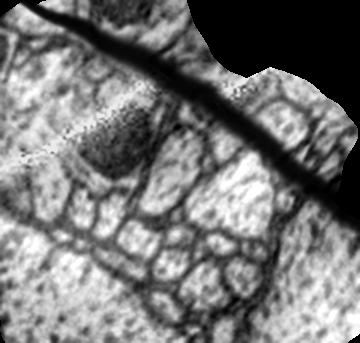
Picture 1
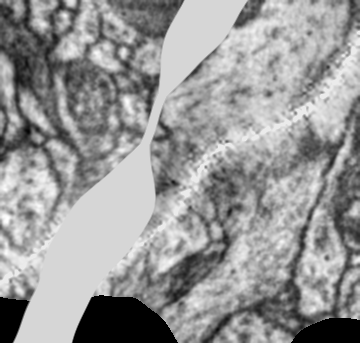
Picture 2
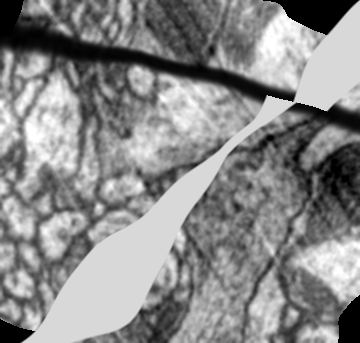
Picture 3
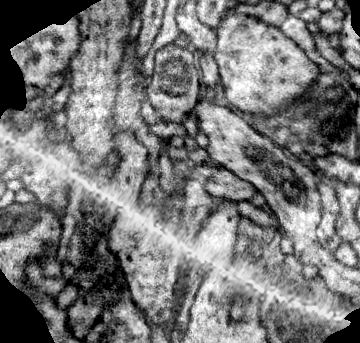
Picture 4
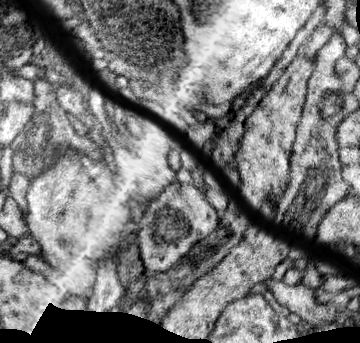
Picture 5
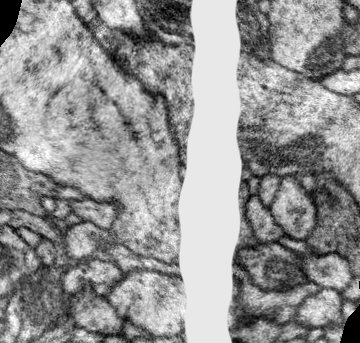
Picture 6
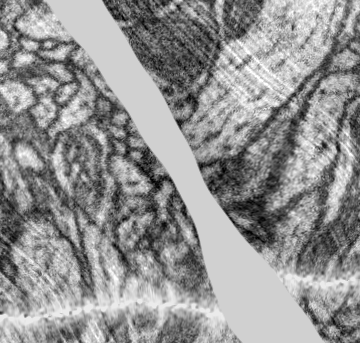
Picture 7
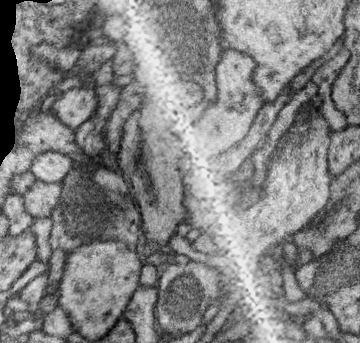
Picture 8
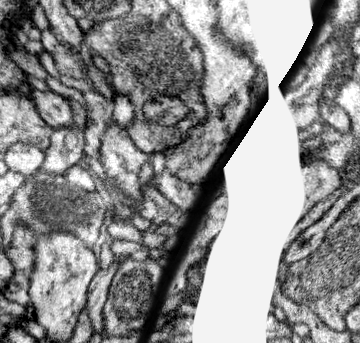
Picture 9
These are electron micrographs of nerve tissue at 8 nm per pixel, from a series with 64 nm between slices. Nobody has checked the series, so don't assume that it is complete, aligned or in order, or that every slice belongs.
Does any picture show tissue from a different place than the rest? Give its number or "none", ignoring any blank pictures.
1

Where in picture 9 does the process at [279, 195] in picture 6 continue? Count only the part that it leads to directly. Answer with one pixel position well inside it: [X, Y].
[138, 288]

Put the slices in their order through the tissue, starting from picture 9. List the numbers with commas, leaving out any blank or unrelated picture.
9, 8, 4, 5, 7, 2, 3, 6

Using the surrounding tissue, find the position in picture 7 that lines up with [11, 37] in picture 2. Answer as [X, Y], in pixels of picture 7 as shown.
[13, 117]

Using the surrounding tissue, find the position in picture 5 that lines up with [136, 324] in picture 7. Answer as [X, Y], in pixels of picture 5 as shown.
[160, 229]

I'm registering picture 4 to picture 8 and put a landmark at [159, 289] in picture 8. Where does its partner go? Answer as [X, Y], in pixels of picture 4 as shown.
[197, 73]

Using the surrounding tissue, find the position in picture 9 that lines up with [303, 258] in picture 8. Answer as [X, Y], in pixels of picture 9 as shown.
[300, 251]

